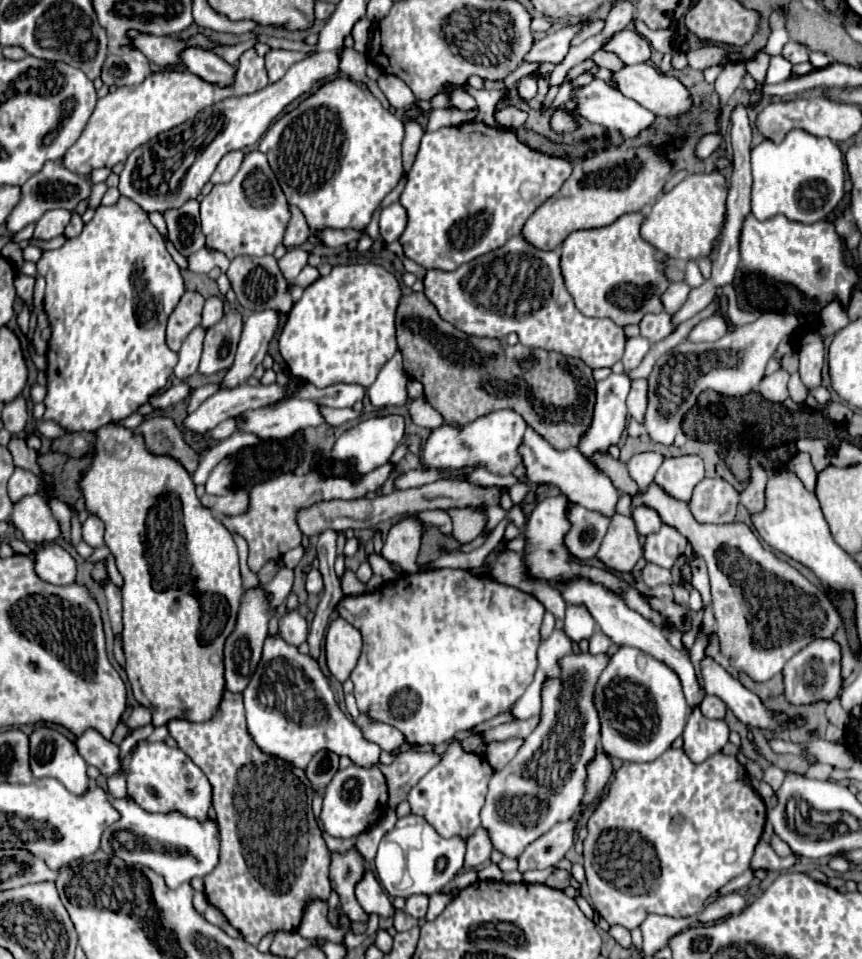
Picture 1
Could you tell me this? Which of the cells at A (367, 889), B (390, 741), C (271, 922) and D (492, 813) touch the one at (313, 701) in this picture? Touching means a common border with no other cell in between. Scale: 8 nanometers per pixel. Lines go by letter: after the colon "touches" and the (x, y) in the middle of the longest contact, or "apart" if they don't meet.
A: apart
B: touches (367, 739)
C: touches (257, 744)
D: apart

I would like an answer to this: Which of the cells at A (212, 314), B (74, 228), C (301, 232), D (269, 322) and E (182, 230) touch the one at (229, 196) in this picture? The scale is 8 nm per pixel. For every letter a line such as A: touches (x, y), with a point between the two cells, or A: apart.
A: apart
B: apart
C: touches (286, 225)
D: apart
E: touches (201, 226)

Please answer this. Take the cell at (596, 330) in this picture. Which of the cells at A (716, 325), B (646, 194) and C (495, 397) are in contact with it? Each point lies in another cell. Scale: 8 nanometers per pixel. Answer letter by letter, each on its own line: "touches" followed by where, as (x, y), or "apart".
A: apart
B: touches (538, 247)
C: touches (453, 325)

